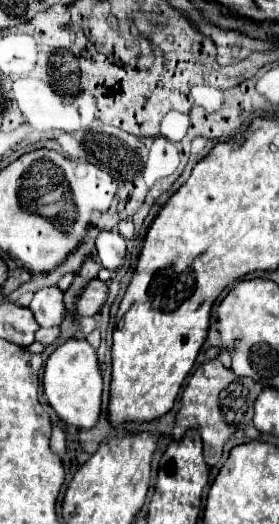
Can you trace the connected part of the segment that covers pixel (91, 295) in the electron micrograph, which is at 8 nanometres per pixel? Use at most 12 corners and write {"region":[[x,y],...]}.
{"region":[[94,279],[78,297],[78,317],[96,315],[108,285]]}

